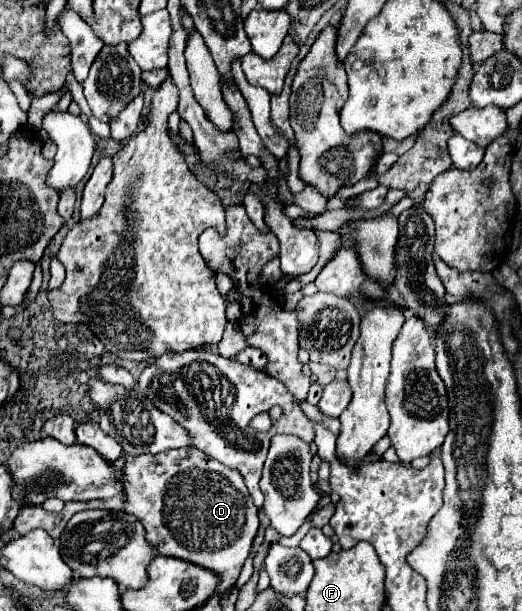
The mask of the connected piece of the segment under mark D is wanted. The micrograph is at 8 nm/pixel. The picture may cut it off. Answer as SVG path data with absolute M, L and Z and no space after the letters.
M181 447L157 455L137 455L131 459L127 455L121 485L125 495L123 511L133 513L143 523L147 541L157 549L159 555L177 557L213 571L219 577L215 595L227 593L235 585L259 529L257 507L253 505L251 495L237 469L221 465L219 461L201 453L199 449Z

